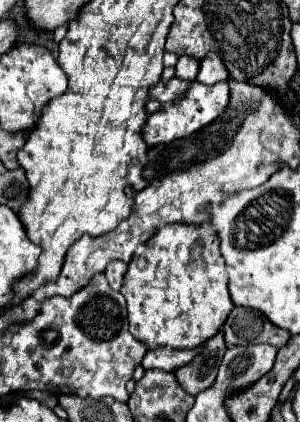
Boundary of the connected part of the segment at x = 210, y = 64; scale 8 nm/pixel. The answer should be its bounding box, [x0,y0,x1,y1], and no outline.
[197,54,229,86]

